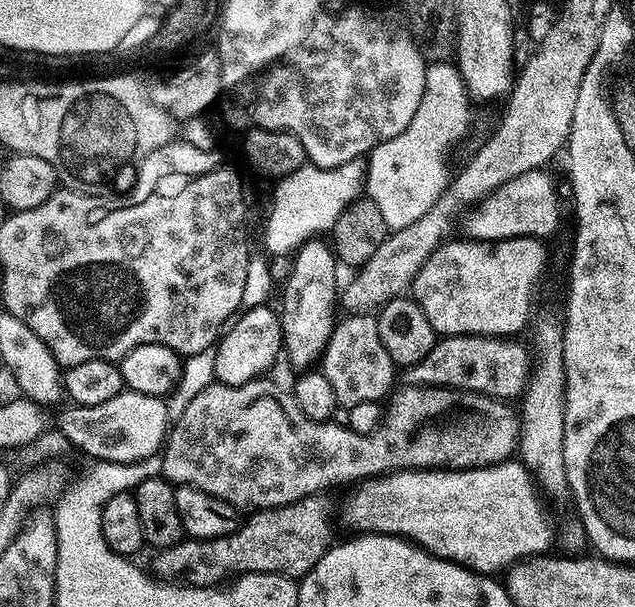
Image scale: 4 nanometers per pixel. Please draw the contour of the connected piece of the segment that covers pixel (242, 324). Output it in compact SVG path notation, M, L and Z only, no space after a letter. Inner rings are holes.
M269 305L253 307L250 310L243 309L229 323L228 329L219 337L213 347L216 352L217 381L229 386L239 386L253 382L255 378L261 378L267 372L266 369L277 360L278 354L283 353L282 345L282 320L277 309L269 310Z

